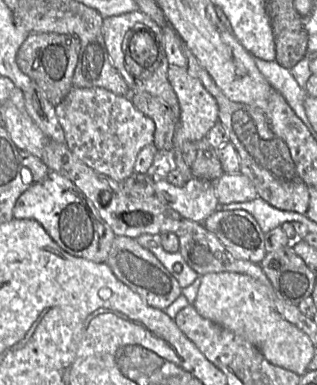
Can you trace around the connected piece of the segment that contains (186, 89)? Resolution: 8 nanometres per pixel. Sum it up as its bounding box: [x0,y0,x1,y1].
[168,65,218,180]

